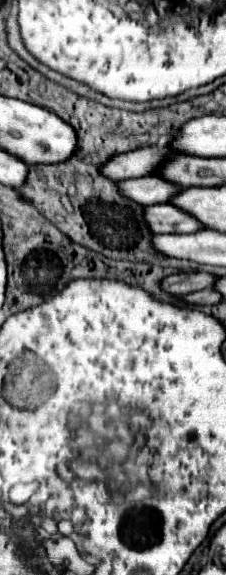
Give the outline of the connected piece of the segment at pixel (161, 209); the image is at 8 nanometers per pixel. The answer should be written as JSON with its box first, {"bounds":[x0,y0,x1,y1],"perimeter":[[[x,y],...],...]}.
{"bounds":[145,204,205,234],"perimeter":[[[157,204],[145,208],[145,220],[155,234],[191,234],[205,230],[205,226],[185,210],[171,204]]]}

